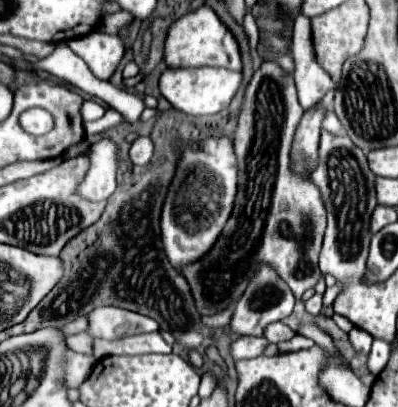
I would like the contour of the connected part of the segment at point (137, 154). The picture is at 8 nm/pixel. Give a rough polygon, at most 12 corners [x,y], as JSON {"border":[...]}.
{"border":[[137,138],[129,148],[129,158],[147,162],[153,156],[153,142]]}

